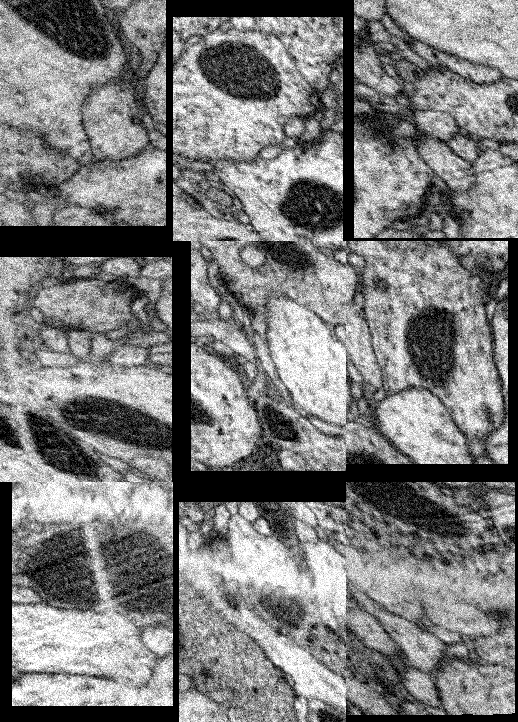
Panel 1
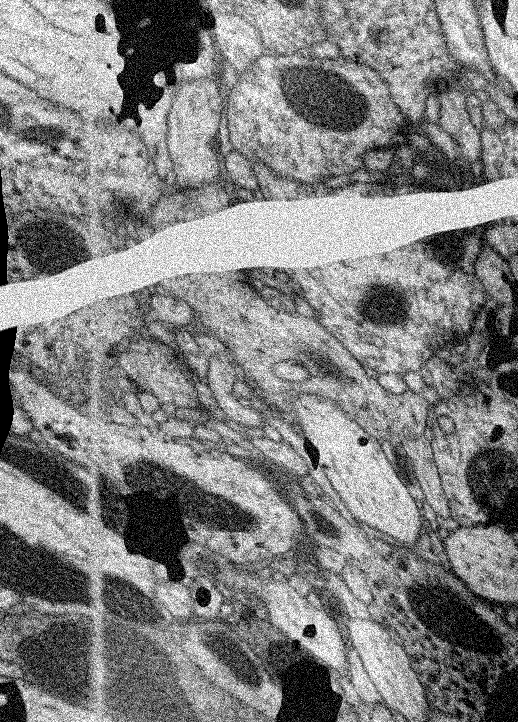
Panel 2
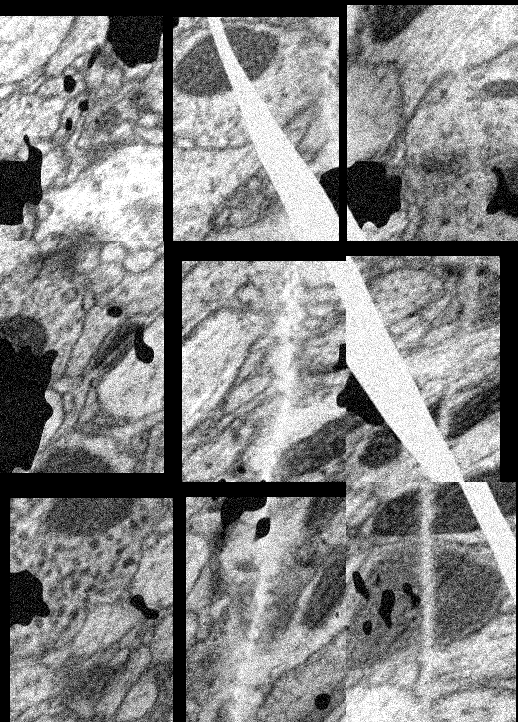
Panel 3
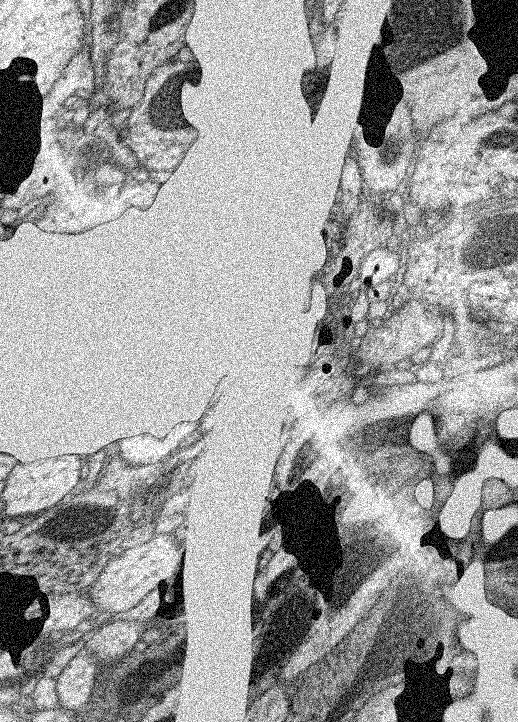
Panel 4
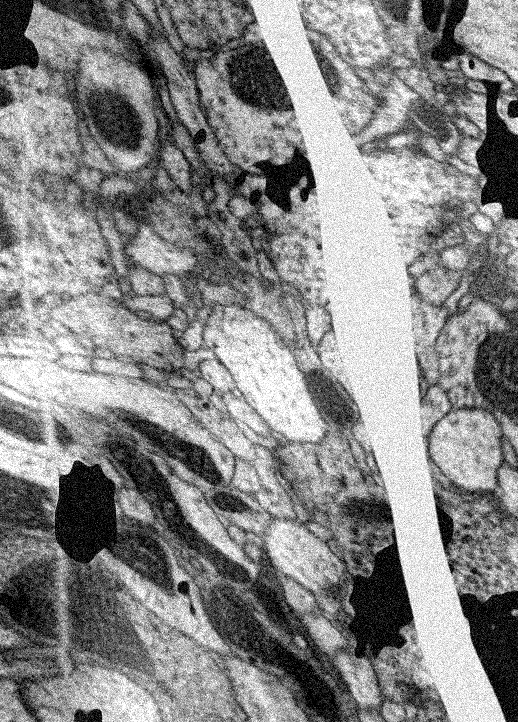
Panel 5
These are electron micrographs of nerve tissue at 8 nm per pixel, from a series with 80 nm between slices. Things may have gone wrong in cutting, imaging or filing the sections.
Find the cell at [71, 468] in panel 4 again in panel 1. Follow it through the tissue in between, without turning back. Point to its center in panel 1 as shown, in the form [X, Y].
[420, 428]

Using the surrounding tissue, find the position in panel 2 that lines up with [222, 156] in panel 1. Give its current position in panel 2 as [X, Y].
[283, 182]

